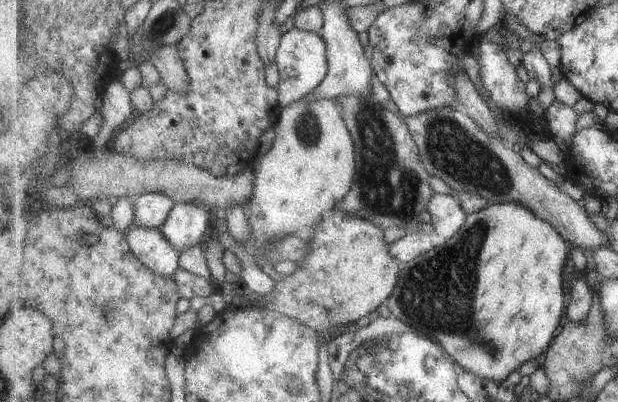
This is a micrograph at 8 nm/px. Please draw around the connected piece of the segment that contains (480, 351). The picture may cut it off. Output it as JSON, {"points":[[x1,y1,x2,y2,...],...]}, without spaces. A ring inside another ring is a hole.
{"points":[[491,203,486,209,469,214,466,225,454,237,450,238,445,246,436,246,417,257,414,261,403,265,396,291,392,293,392,297,387,302,392,307,394,316,415,327,416,331,427,338,442,341,448,347,448,353,455,357,456,361,466,367,468,371,472,371,472,373,476,373,480,377,486,377,489,380,506,381,512,373,519,371,523,365,535,360,543,353,547,353,547,350,555,342,556,331,562,325,566,307,569,307,564,271,566,271,566,265,568,265,570,255,572,255,573,247,574,245,560,233,559,229,556,229,555,225,540,217,535,210,530,209,524,203]]}

